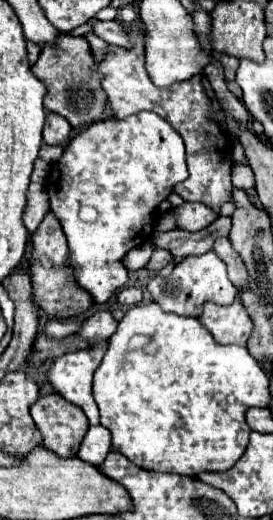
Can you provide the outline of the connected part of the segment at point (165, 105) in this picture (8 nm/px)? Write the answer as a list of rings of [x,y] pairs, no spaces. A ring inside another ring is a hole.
[[[134,26],[130,28],[130,40],[134,44],[132,50],[122,50],[118,46],[110,46],[106,58],[98,64],[98,72],[104,74],[102,88],[108,94],[108,104],[114,112],[114,118],[126,118],[130,114],[138,114],[140,110],[150,110],[172,124],[172,128],[184,138],[188,152],[188,172],[190,176],[176,184],[174,192],[180,194],[186,202],[204,202],[214,212],[220,212],[222,202],[228,202],[232,196],[232,142],[228,134],[222,132],[218,124],[210,120],[212,106],[204,92],[202,78],[194,76],[192,80],[174,84],[170,88],[158,88],[152,84],[146,68],[144,68],[144,34]]]

